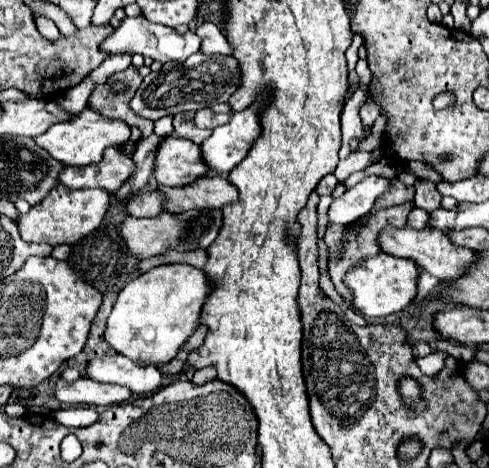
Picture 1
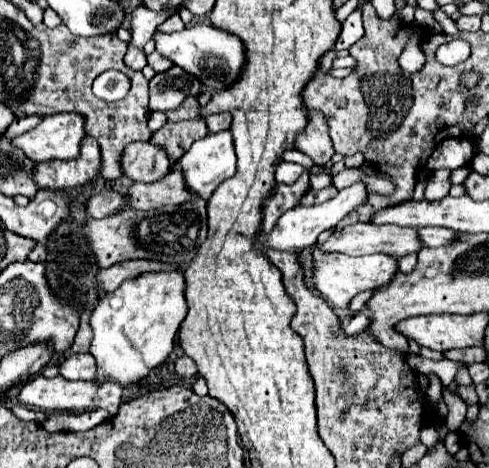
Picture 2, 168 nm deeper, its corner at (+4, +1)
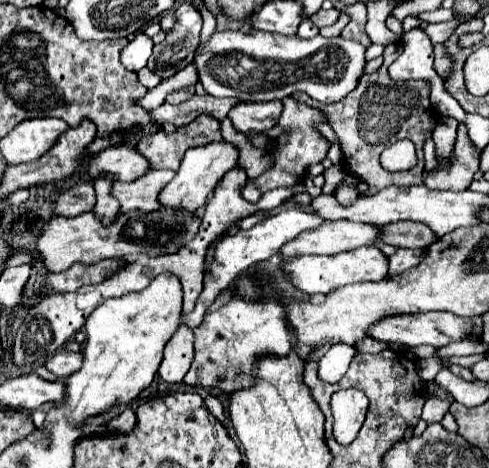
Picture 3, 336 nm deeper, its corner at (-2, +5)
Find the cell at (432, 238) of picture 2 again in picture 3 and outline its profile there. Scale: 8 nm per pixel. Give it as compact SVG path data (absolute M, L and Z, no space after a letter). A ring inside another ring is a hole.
M389 223L383 227L383 241L407 249L427 249L437 241L437 235L423 223Z

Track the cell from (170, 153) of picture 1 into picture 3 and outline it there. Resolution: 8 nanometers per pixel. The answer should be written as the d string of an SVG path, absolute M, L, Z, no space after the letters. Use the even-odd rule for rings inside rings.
M115 145L97 153L89 161L87 171L93 179L103 175L113 181L135 181L151 171L151 165L147 163L145 155L135 151L135 147Z

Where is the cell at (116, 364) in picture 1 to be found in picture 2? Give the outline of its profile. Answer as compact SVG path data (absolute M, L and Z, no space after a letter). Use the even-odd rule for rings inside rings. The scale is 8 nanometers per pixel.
M89 353L71 355L71 357L65 357L63 361L59 361L59 375L65 379L91 381L93 371L97 371L97 369L93 363L93 355L89 355Z

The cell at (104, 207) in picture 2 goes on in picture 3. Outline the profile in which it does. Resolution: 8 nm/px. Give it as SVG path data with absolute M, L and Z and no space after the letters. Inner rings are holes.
M79 183L71 189L61 191L55 201L55 213L65 217L75 217L87 213L95 207L95 191L91 183Z

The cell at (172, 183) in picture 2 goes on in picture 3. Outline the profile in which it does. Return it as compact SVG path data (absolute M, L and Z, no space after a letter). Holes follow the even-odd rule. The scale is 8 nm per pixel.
M149 171L147 175L131 181L131 183L113 183L113 197L121 203L121 213L141 209L141 211L155 211L159 209L159 191L171 181L175 173L173 171Z

